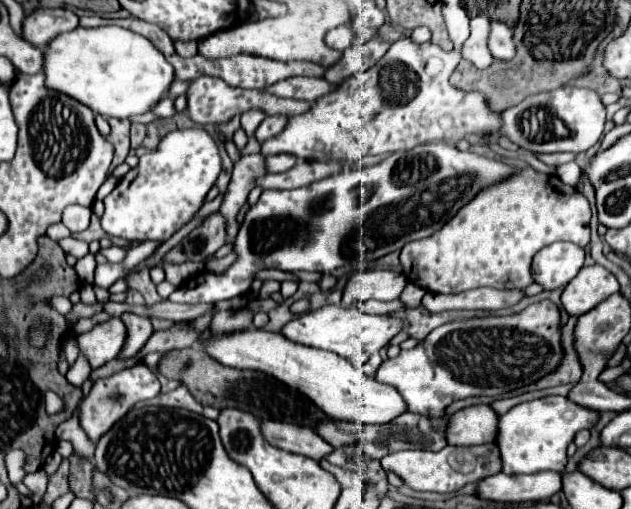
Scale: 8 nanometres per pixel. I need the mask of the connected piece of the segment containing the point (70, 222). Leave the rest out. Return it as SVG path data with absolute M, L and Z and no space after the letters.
M69 205L63 211L63 223L71 229L71 233L85 231L89 227L89 219L91 219L91 209L83 205Z

